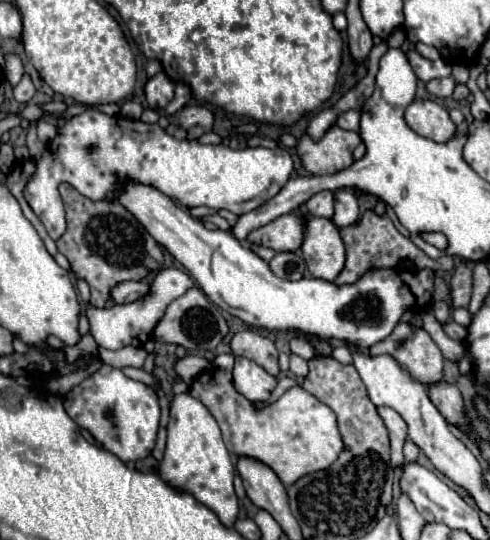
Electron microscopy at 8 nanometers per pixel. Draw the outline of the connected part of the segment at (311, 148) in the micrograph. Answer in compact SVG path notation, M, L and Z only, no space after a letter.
M331 127L323 139L313 141L307 135L299 143L299 157L313 175L331 175L353 165L353 149L361 143L359 133Z

